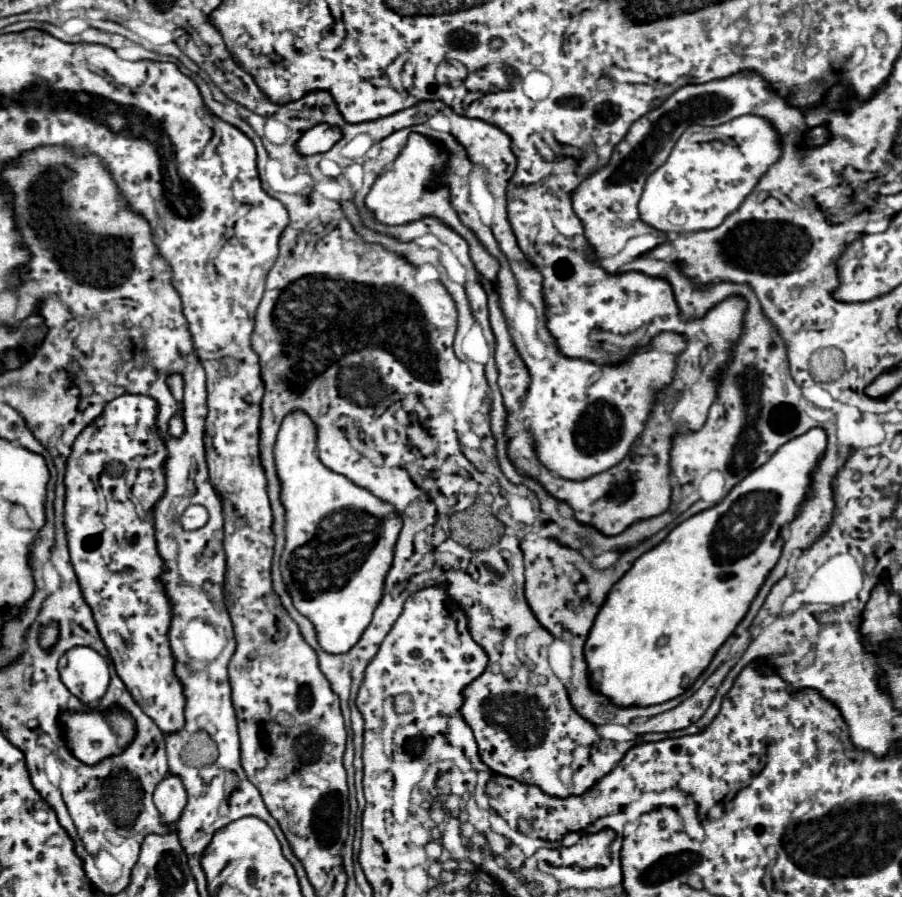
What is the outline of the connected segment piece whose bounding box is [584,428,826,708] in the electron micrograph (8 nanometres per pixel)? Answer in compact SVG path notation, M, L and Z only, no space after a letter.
M812 428L810 432L790 440L788 444L780 446L766 464L762 464L760 468L750 472L742 482L738 482L720 504L716 504L716 506L712 506L712 508L708 508L708 510L684 520L682 524L678 524L658 546L654 546L652 550L644 552L644 556L640 556L640 560L636 560L636 564L632 564L632 568L612 586L612 592L608 592L608 598L606 598L604 606L600 608L600 612L598 612L598 616L594 620L594 626L592 626L592 630L590 630L588 638L586 638L586 644L584 644L584 658L586 658L586 664L588 664L590 688L594 692L600 692L612 704L622 706L622 708L654 706L654 704L662 704L662 702L666 702L670 698L676 698L678 694L682 694L684 688L688 688L692 682L698 680L698 676L706 670L706 666L710 664L710 660L716 654L716 650L726 642L726 638L734 632L738 622L744 618L744 614L748 612L750 602L758 594L762 582L766 580L770 570L776 566L776 562L780 558L780 552L782 552L782 546L784 546L780 530L782 530L782 526L790 524L798 516L800 502L808 498L812 472L818 466L818 460L824 454L824 450L826 450L826 432L822 428Z

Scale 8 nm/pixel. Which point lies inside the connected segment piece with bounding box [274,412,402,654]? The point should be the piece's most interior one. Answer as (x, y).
(340, 539)

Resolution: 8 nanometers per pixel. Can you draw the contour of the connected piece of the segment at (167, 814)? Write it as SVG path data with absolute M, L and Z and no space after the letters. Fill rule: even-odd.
M166 776L154 792L154 804L164 824L180 820L182 810L186 806L186 790L182 786L182 780L178 776Z

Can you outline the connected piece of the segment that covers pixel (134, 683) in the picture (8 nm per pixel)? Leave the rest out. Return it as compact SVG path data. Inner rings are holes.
M124 394L110 400L104 412L84 428L66 462L64 526L82 596L94 614L116 672L136 704L146 710L160 730L176 732L184 726L185 697L168 650L172 606L160 582L162 560L156 552L150 514L154 502L164 494L162 464L166 454L156 432L156 412L158 406L150 396ZM100 452L106 454L104 466L100 472L90 474L84 458Z

